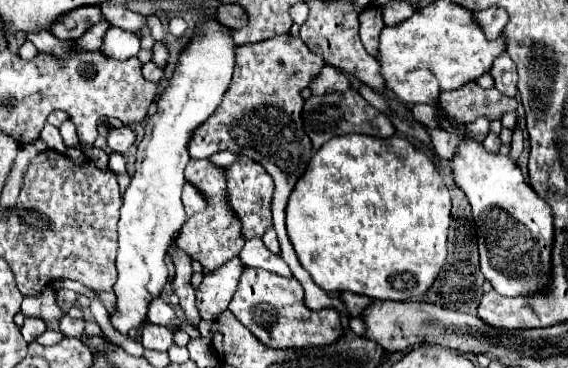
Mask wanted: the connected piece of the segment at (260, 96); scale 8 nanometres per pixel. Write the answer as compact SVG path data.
M283 34L275 36L257 44L243 44L235 48L235 70L227 92L223 94L221 104L217 110L193 130L191 140L187 144L191 158L209 158L215 152L231 150L235 154L243 154L253 162L261 164L275 182L273 194L273 228L277 230L279 244L281 244L281 258L291 268L293 276L305 288L305 304L313 310L321 310L325 306L339 306L339 300L333 300L323 292L307 270L301 268L295 250L291 248L289 236L285 232L285 204L287 198L305 172L313 148L311 140L303 130L301 110L303 110L303 96L301 90L309 86L309 82L321 72L325 60L313 54L299 36Z

